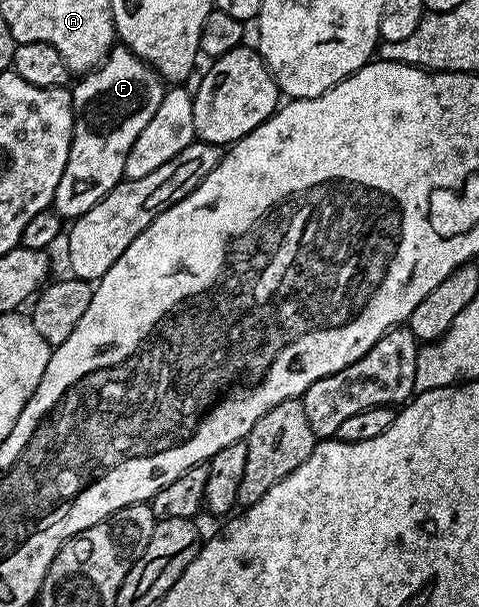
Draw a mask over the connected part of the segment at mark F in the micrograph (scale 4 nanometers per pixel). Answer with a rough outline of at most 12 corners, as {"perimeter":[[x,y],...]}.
{"perimeter":[[127,48],[72,86],[53,212],[76,219],[125,176],[166,82]]}

